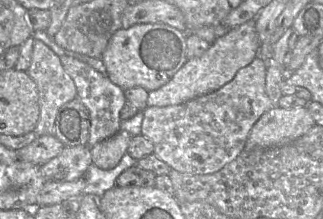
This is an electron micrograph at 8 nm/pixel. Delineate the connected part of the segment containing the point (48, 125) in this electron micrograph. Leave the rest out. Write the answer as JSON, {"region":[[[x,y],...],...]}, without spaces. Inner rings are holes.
{"region":[[[36,39],[33,44],[31,64],[26,72],[36,83],[38,92],[39,120],[34,132],[37,136],[53,135],[54,122],[59,109],[77,97],[75,83],[65,71],[60,57],[39,39]]]}

